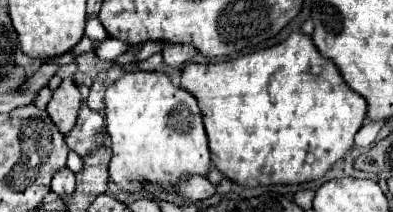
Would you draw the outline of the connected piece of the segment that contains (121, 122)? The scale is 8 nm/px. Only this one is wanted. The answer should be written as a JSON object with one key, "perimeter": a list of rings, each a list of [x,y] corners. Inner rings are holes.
{"perimeter":[[[123,74],[107,88],[103,114],[113,150],[109,174],[121,192],[145,192],[145,184],[173,192],[179,178],[183,180],[193,174],[207,176],[211,168],[211,154],[199,106],[191,94],[173,86],[167,74]]]}

